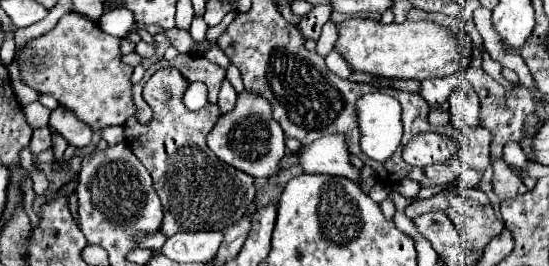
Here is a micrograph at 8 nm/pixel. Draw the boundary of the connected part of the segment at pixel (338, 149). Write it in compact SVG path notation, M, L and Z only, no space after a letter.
M333 134L329 138L319 138L317 142L301 148L301 166L305 174L327 174L343 176L359 184L361 172L349 162L349 150L345 150L345 138Z

